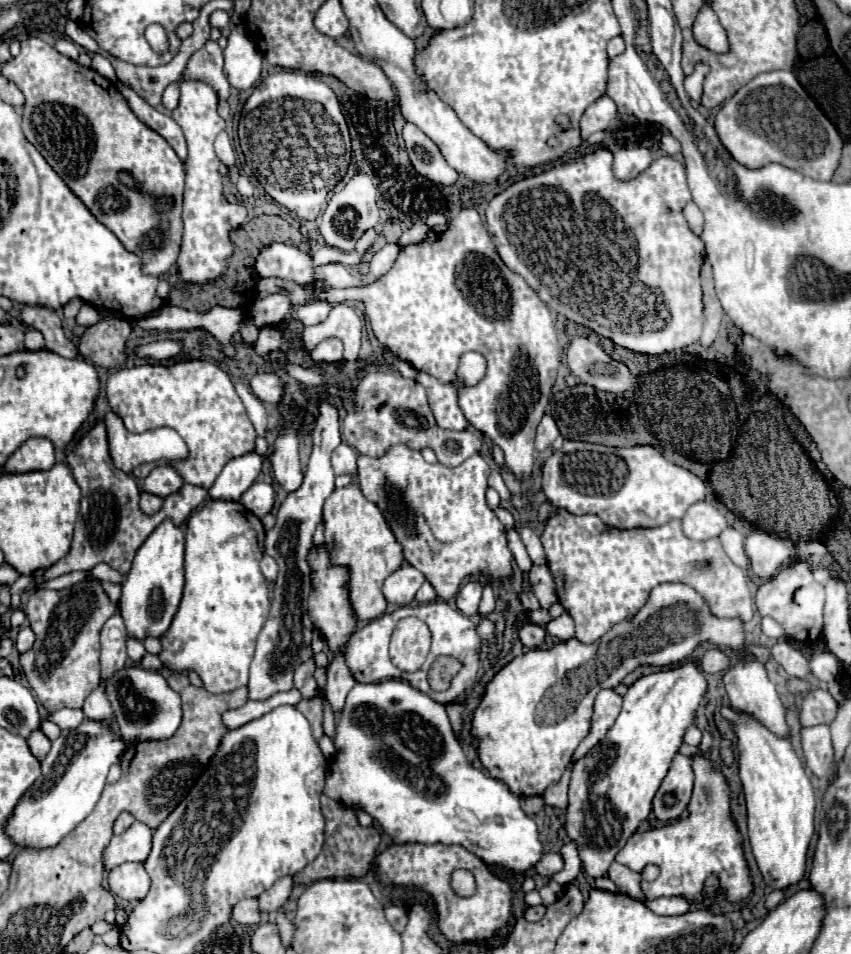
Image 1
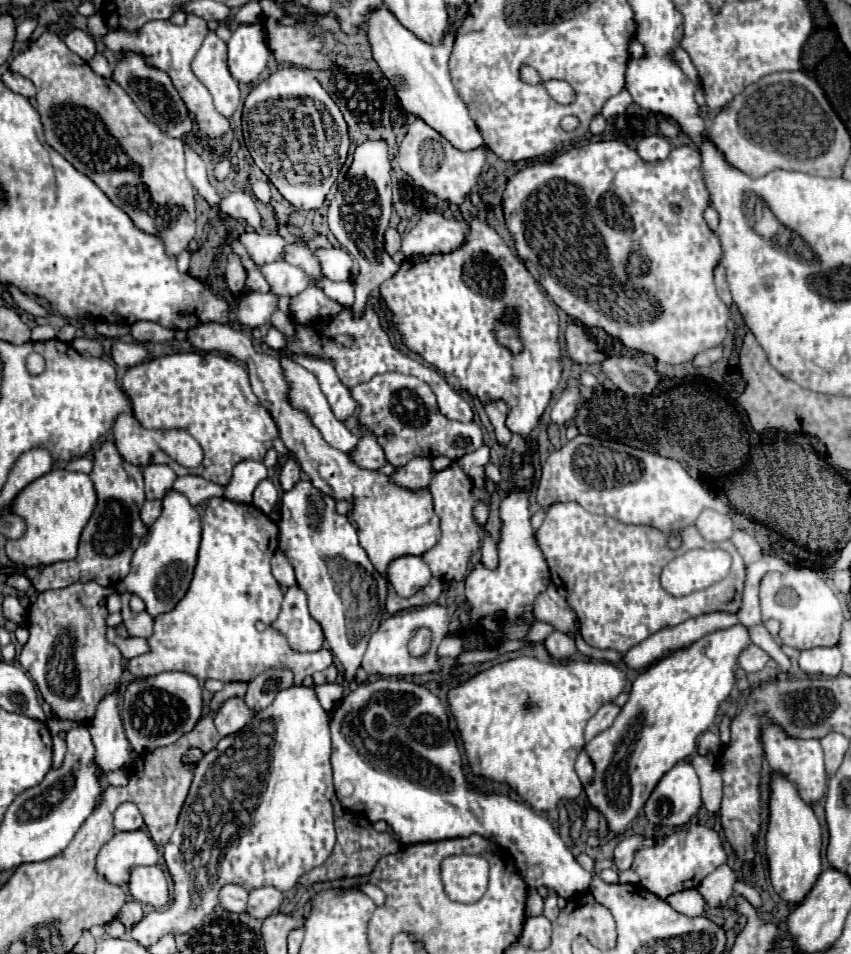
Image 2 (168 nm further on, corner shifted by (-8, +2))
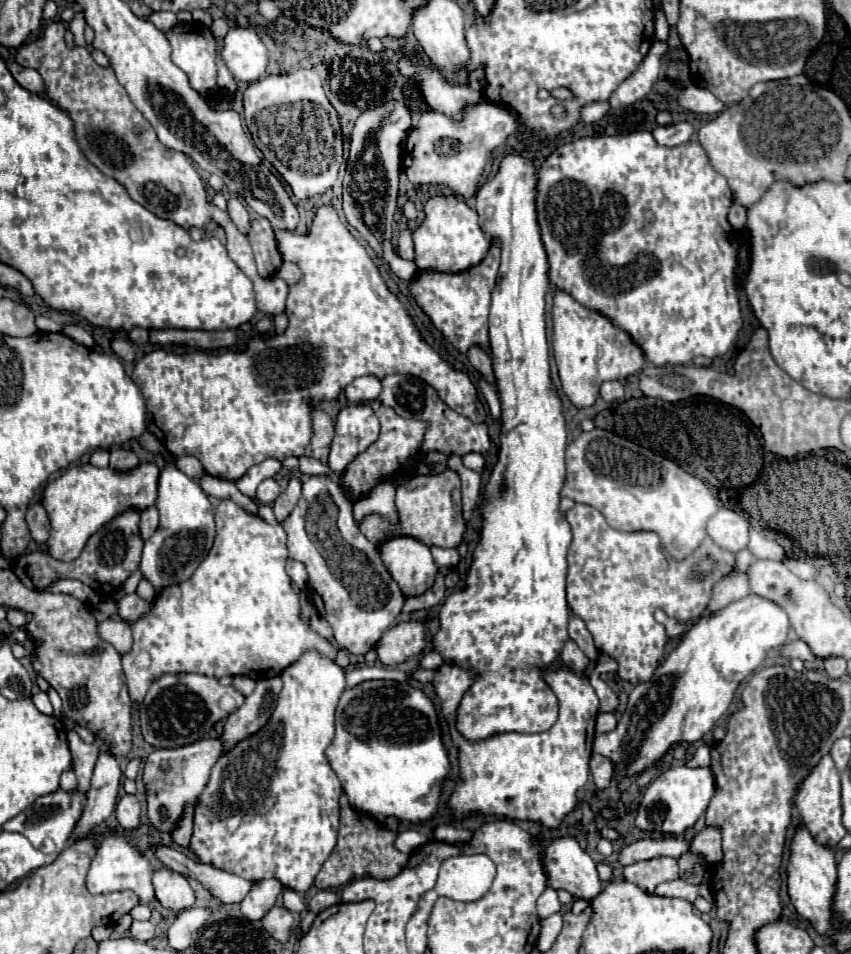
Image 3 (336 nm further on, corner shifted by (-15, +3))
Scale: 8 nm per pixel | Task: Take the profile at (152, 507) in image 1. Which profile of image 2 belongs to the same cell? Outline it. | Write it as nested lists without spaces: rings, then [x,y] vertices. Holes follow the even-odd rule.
[[[146,500],[142,510],[140,510],[140,518],[146,526],[152,526],[156,522],[156,518],[160,516],[160,500]]]

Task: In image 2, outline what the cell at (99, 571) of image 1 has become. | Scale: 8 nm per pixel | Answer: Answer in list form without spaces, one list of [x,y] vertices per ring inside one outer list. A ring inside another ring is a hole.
[[[124,592],[122,594],[122,620],[124,620],[124,628],[128,630],[130,636],[140,636],[140,638],[148,638],[152,634],[152,616],[148,612],[132,612],[130,608],[130,594]]]

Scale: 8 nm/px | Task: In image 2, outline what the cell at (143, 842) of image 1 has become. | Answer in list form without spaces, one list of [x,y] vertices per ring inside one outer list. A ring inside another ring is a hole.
[[[116,832],[112,840],[108,840],[98,856],[96,870],[110,884],[128,884],[130,874],[136,866],[156,864],[158,852],[152,838],[146,832]]]

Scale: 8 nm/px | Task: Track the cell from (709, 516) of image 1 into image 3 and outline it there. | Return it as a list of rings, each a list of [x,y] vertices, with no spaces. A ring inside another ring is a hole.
[[[721,507],[707,523],[707,533],[721,549],[737,553],[749,543],[749,521],[741,513]]]

